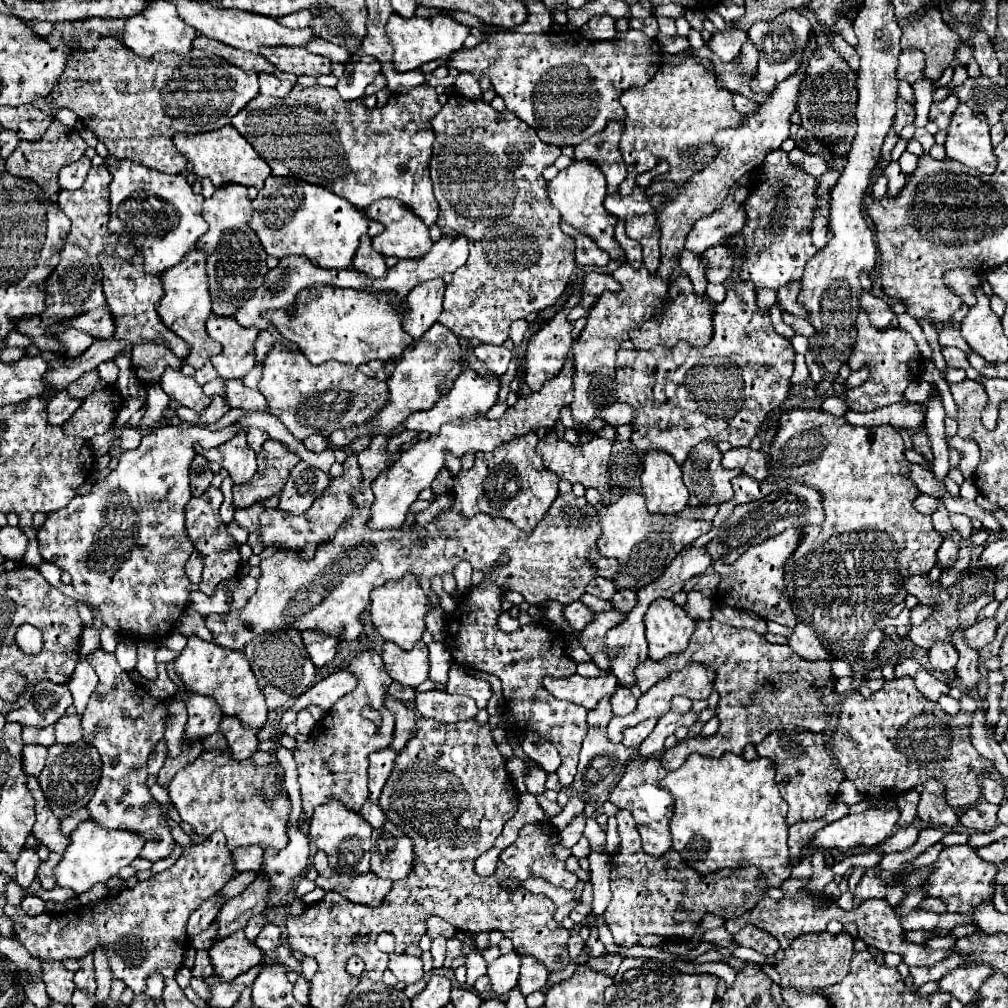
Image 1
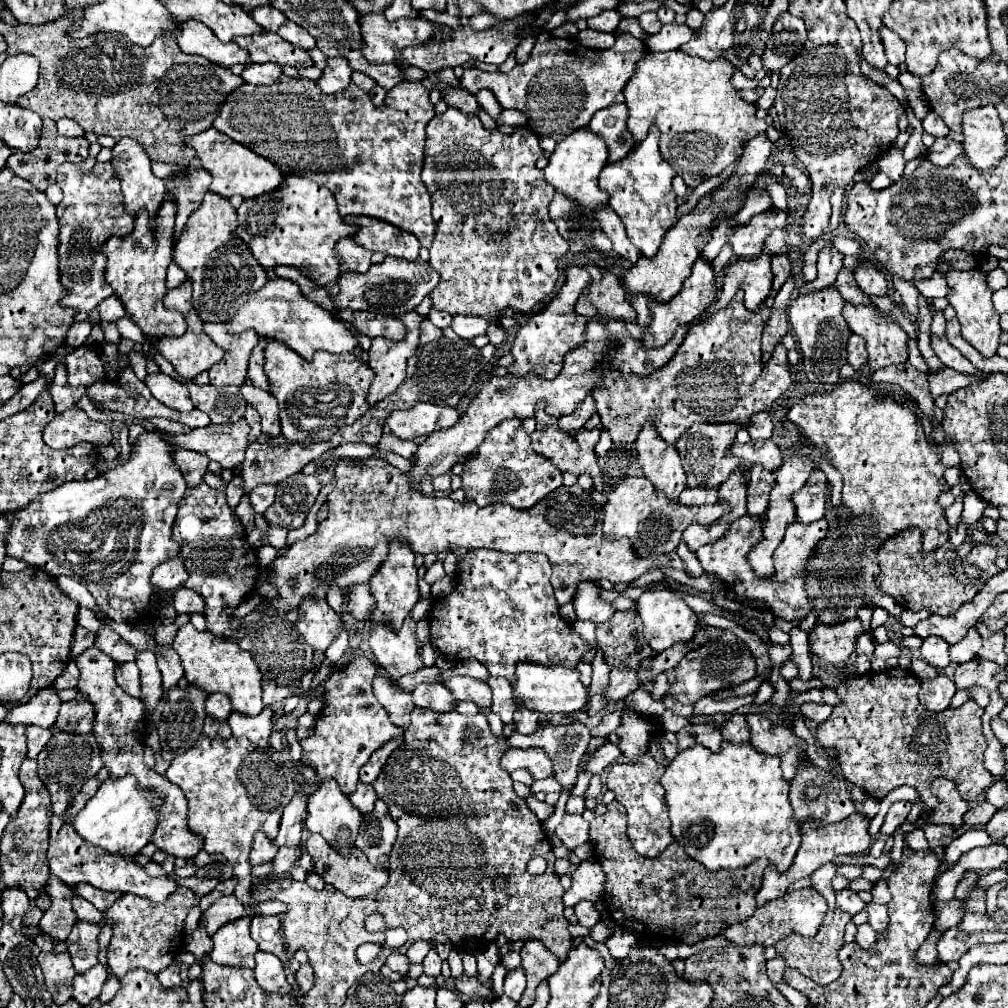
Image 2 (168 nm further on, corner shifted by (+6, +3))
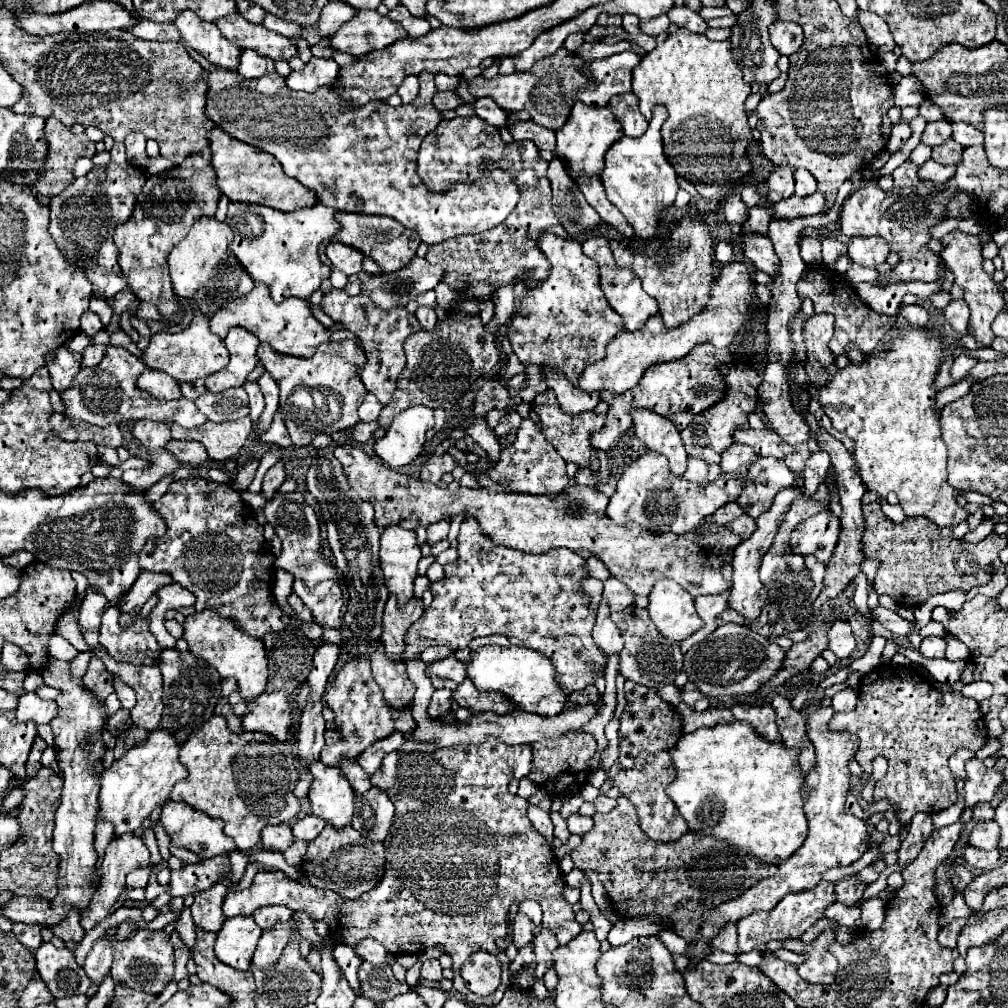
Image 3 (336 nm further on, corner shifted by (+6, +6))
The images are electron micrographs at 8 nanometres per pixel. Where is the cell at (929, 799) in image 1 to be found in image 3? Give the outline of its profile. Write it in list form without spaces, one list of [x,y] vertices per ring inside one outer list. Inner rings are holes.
[[[970,759],[965,765],[965,770],[970,773],[966,782],[966,806],[974,806],[978,802],[992,802],[998,787],[1004,783],[1002,772],[987,768],[982,760]]]

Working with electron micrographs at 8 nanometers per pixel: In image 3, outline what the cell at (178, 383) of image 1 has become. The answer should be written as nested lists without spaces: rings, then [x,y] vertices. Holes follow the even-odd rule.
[[[144,370],[140,374],[140,378],[136,380],[138,388],[148,392],[150,396],[158,398],[158,400],[176,400],[180,398],[180,388],[178,382],[168,376],[166,372],[158,372],[158,370]]]

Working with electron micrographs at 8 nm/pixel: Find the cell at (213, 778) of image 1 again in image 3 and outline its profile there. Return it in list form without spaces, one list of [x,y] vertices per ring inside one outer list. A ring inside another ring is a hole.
[[[212,716],[182,744],[180,762],[188,768],[188,778],[172,788],[170,800],[222,818],[226,836],[236,842],[238,850],[254,848],[266,824],[288,822],[300,812],[300,802],[294,796],[300,774],[290,740],[280,742],[264,732],[234,734],[224,716]]]

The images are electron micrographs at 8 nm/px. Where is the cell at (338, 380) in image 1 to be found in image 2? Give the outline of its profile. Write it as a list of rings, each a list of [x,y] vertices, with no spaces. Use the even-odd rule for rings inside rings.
[[[280,341],[270,343],[264,355],[268,389],[278,401],[282,435],[286,439],[326,441],[340,427],[352,425],[368,409],[368,391],[374,379],[374,371],[356,355],[332,355],[318,351],[310,363]]]

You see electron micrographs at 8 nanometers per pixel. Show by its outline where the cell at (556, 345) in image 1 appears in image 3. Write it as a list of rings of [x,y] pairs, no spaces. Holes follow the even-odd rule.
[[[544,232],[538,240],[538,248],[548,258],[552,272],[548,274],[548,280],[540,284],[540,288],[528,290],[528,294],[518,302],[518,308],[508,324],[508,340],[512,344],[514,354],[524,366],[528,364],[550,366],[566,376],[578,376],[580,372],[584,372],[588,364],[602,360],[606,356],[606,344],[618,332],[626,332],[626,328],[620,316],[608,304],[608,300],[604,300],[604,292],[598,282],[598,264],[592,258],[584,256],[580,242],[560,238],[552,232]]]

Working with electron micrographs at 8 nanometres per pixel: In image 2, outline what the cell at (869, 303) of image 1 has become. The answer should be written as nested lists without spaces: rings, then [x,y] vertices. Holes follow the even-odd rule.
[[[862,259],[862,265],[854,267],[854,279],[862,287],[864,293],[874,295],[874,297],[884,297],[888,295],[888,281],[886,275],[868,259]]]

